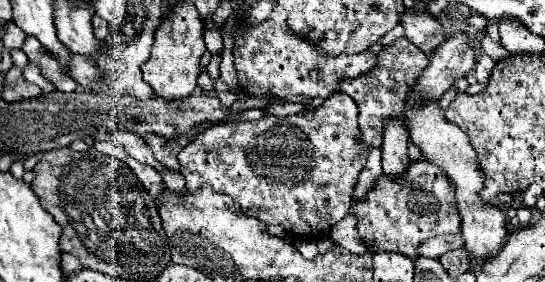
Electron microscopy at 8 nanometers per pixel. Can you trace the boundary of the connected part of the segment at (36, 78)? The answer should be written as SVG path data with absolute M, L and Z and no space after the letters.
M26 63L26 67L22 69L22 75L24 75L28 81L36 83L36 85L38 85L38 87L40 87L44 93L56 91L54 86L48 82L48 79L42 75L42 71L40 71L40 67L38 67L38 65Z

